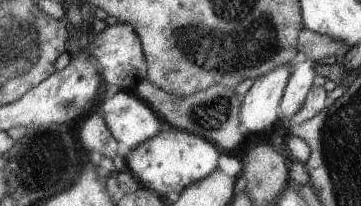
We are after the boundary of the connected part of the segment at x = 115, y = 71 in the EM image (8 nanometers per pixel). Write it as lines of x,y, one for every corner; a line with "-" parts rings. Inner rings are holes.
118,22
98,32
93,42
93,58
100,67
105,81
118,86
120,90
133,92
137,84
147,78
147,58
136,29
127,23

